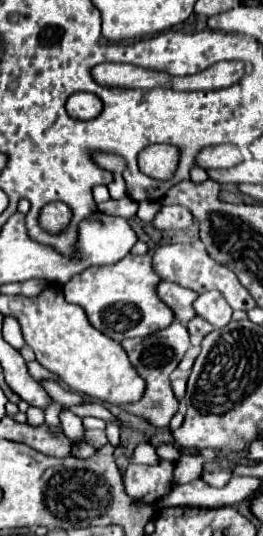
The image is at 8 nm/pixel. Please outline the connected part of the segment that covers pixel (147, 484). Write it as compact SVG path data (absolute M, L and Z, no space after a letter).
M161 461L159 465L129 465L123 475L125 491L143 503L157 503L169 491L173 479L173 463Z

